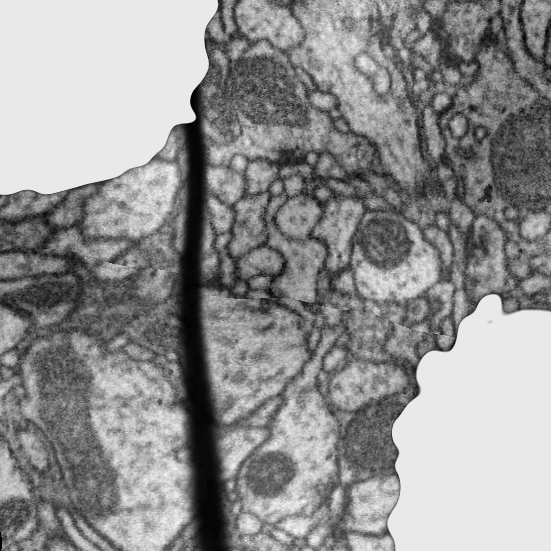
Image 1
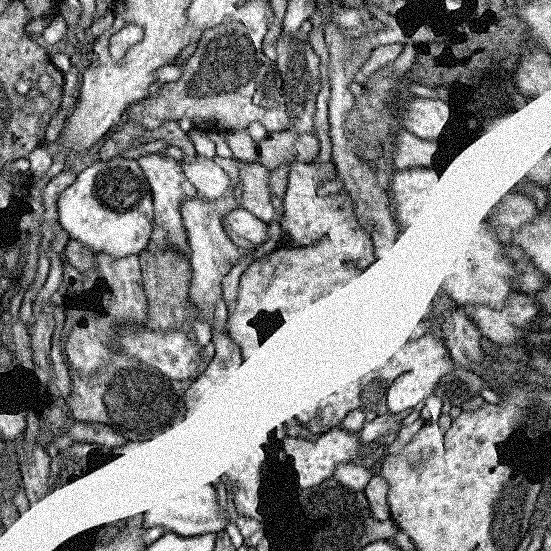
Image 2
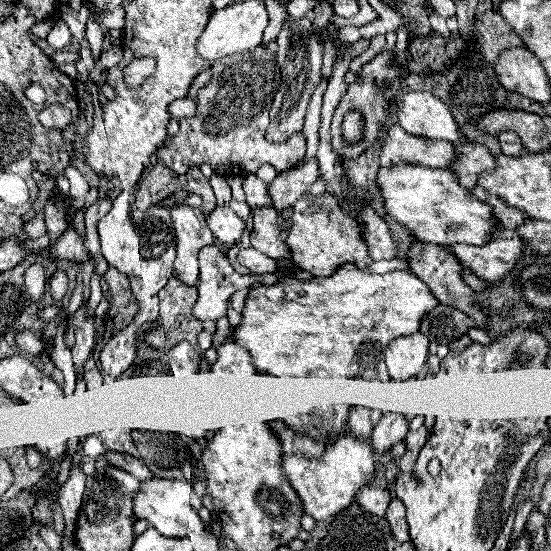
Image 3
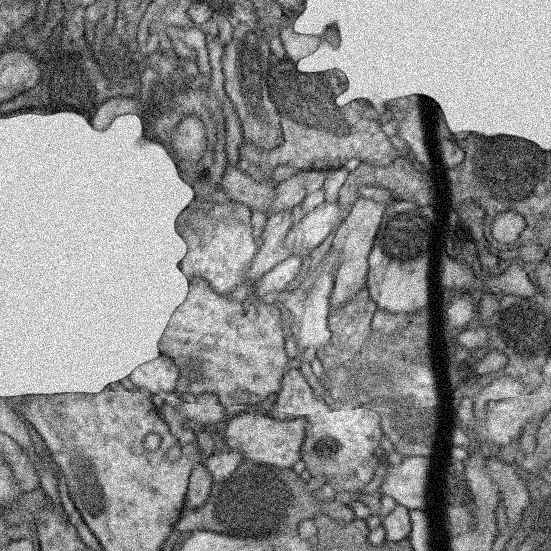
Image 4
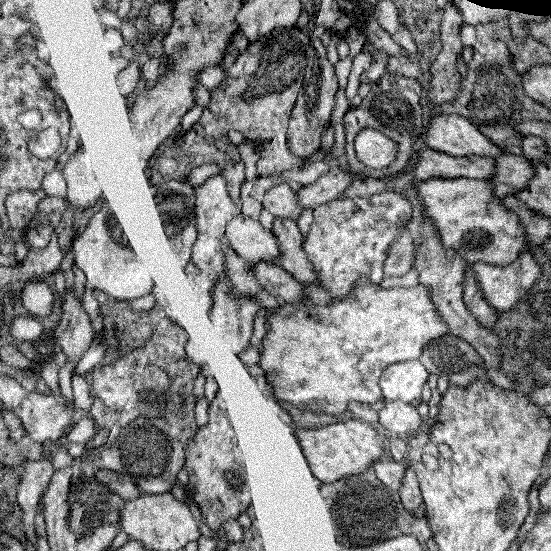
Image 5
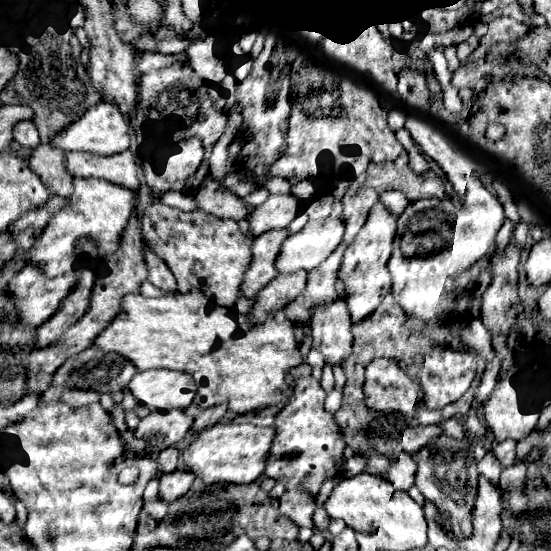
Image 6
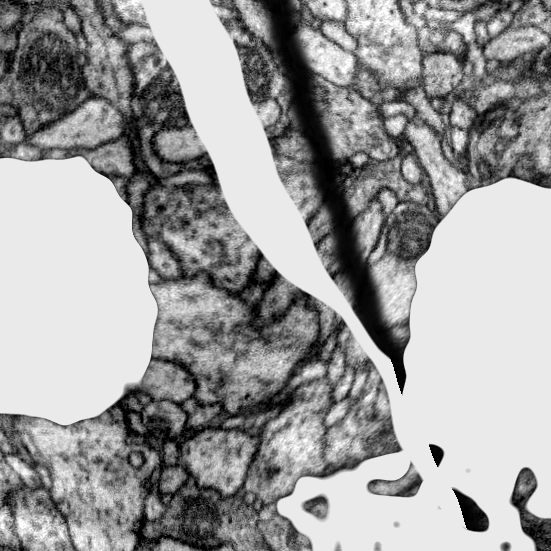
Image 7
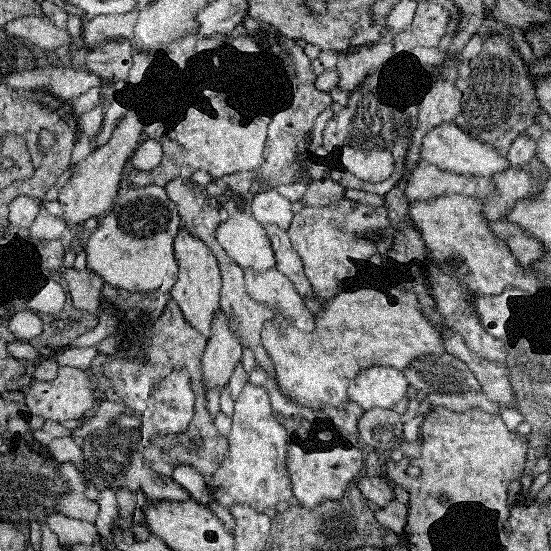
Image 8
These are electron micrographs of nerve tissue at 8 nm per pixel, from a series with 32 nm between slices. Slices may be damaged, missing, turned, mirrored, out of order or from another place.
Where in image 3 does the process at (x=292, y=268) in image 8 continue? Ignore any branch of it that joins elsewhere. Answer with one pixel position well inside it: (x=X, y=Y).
(x=265, y=241)

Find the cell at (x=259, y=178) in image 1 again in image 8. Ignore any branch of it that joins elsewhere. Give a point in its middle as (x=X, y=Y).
(x=270, y=207)

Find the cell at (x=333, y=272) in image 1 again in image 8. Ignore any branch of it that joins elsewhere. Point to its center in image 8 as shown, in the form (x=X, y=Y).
(x=197, y=288)

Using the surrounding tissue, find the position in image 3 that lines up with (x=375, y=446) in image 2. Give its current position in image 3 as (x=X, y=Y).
(x=386, y=459)

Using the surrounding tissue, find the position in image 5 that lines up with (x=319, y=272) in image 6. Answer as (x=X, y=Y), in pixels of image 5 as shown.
(x=244, y=268)

